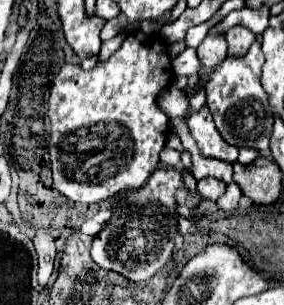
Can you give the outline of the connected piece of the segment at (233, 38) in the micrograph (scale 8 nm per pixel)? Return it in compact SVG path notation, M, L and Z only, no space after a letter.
M233 27L231 31L227 31L225 35L227 39L227 49L229 49L229 57L233 55L245 55L249 51L249 47L255 41L255 35L247 29L247 27Z

